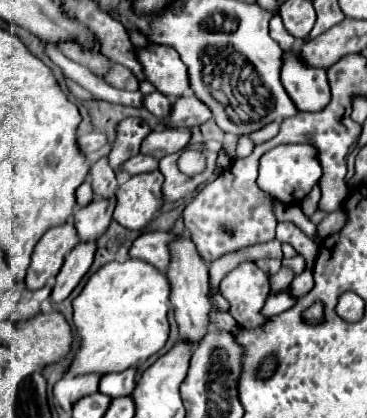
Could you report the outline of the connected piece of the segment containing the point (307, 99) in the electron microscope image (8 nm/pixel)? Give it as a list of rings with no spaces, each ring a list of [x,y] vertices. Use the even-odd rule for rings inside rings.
[[[295,50],[283,52],[281,82],[299,110],[321,110],[329,102],[327,70],[305,64]]]

